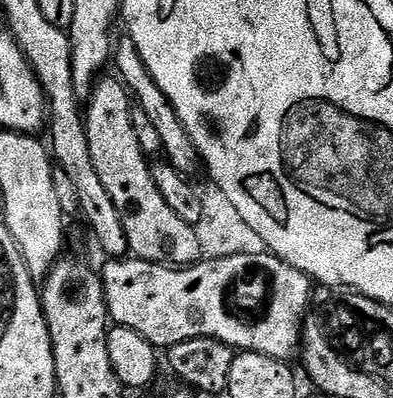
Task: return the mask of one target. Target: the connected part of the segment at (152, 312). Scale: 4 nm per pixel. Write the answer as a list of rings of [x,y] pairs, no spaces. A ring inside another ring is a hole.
[[[267,253],[262,256],[234,256],[224,257],[222,260],[205,259],[199,263],[193,263],[190,267],[173,267],[163,263],[151,263],[145,259],[137,259],[135,257],[116,257],[105,265],[102,270],[102,280],[104,284],[104,297],[108,306],[108,318],[115,326],[125,327],[126,329],[134,329],[134,333],[142,333],[142,337],[146,337],[146,341],[150,341],[153,347],[157,349],[167,349],[178,345],[182,341],[190,341],[198,337],[206,337],[207,339],[217,339],[226,345],[230,345],[237,352],[253,351],[254,353],[262,353],[266,357],[274,357],[275,359],[291,360],[297,354],[298,348],[302,343],[302,330],[300,326],[304,323],[304,310],[310,307],[314,299],[314,283],[304,272],[294,269],[289,263],[283,263],[278,256]]]

